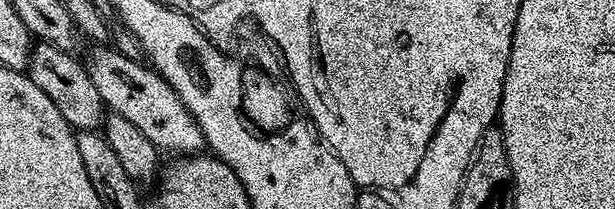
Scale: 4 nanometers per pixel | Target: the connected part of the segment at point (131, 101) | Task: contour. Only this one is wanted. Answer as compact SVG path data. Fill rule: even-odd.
M113 47L93 49L96 50L86 57L86 70L94 87L98 87L98 95L111 112L134 123L134 127L138 127L138 131L142 131L142 135L146 135L157 150L164 152L165 149L171 155L196 155L205 148L198 123L190 111L186 111L182 99L178 99L174 87L170 87L162 75L158 75L143 60L127 58Z

